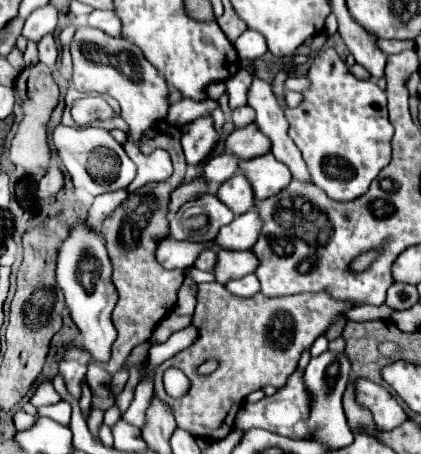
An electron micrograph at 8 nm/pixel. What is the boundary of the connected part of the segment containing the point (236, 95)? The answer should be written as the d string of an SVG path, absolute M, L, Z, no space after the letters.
M242 66L238 68L236 76L230 76L230 78L226 80L226 88L228 88L229 93L228 106L230 110L246 104L246 100L248 100L248 88L250 88L252 80L254 80L254 74L248 72L248 70L242 68Z

